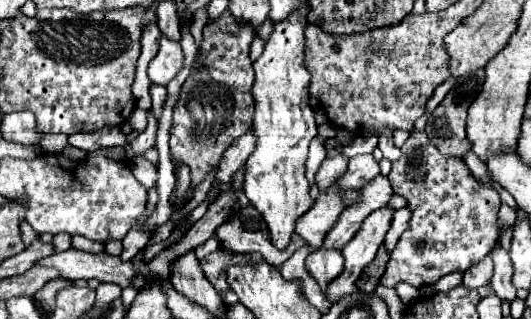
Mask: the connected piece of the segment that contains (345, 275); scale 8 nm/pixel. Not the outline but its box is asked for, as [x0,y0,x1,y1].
[326,206,394,302]

